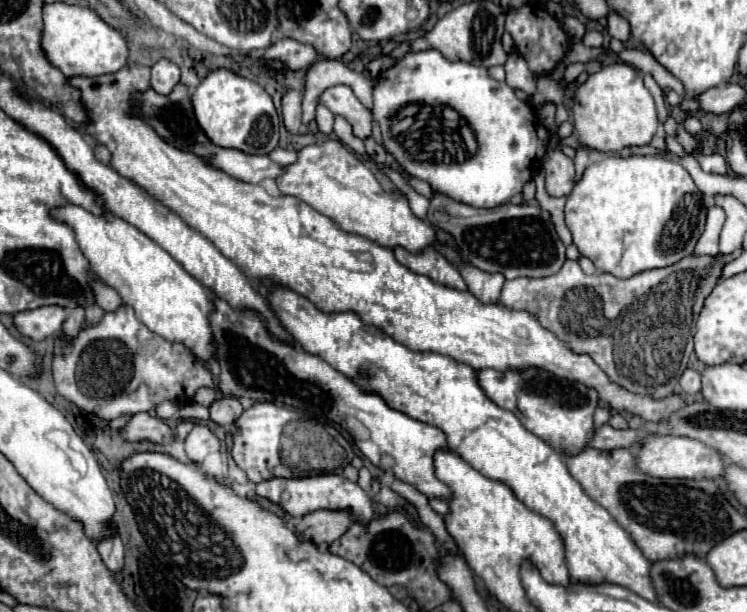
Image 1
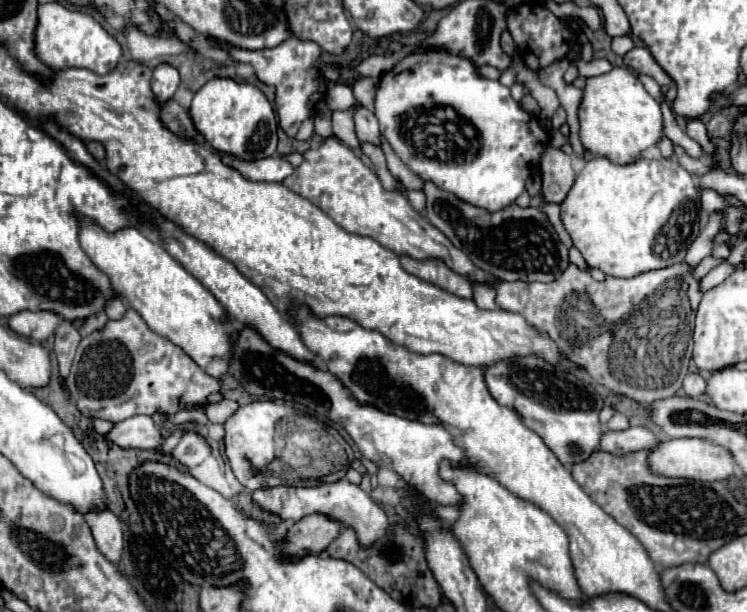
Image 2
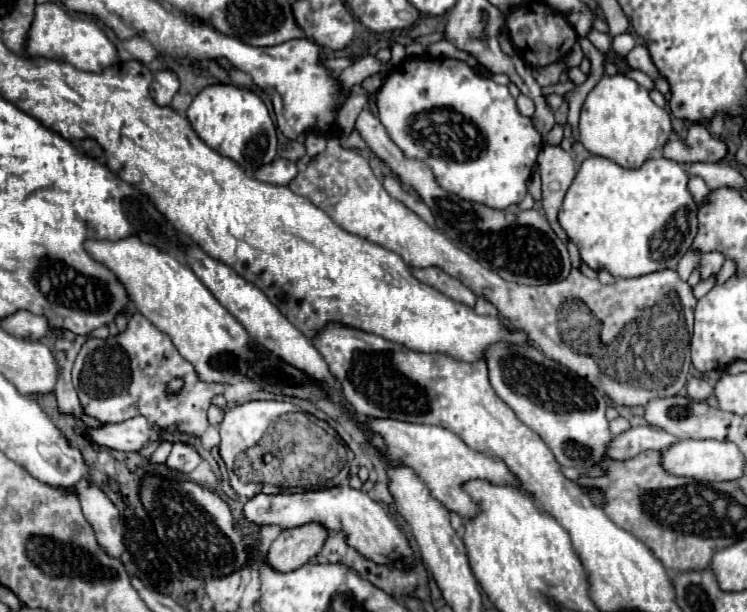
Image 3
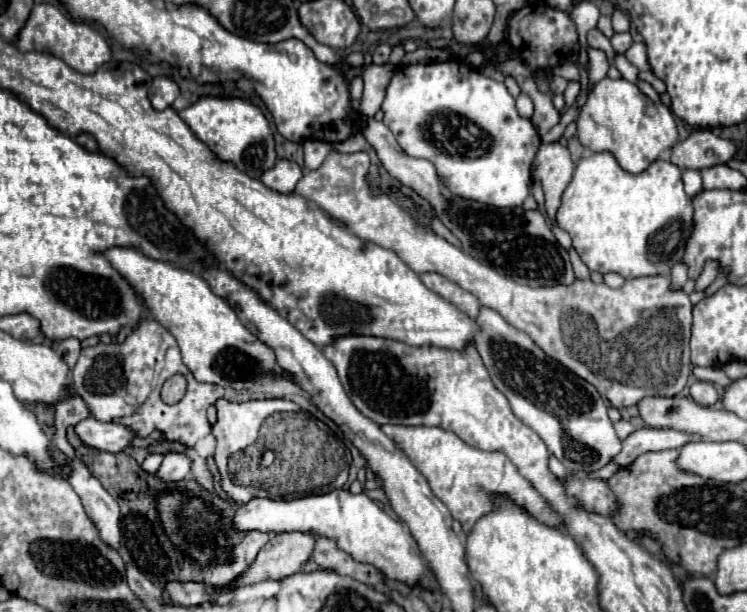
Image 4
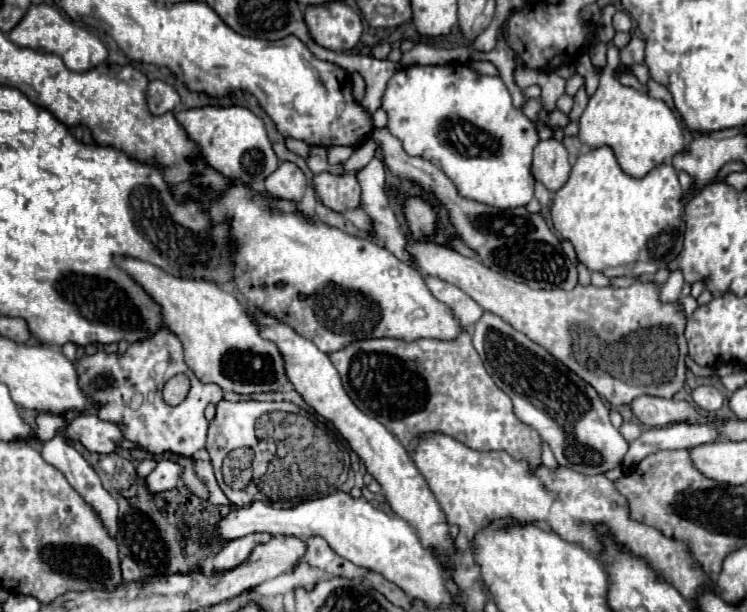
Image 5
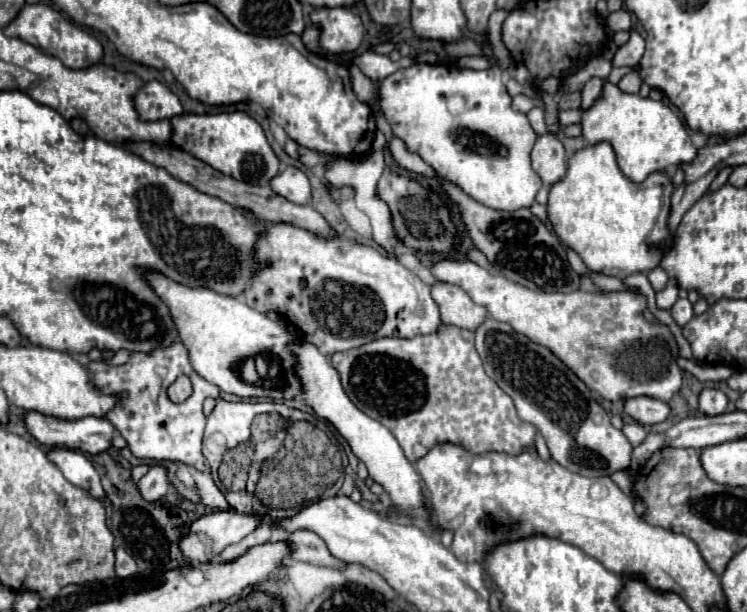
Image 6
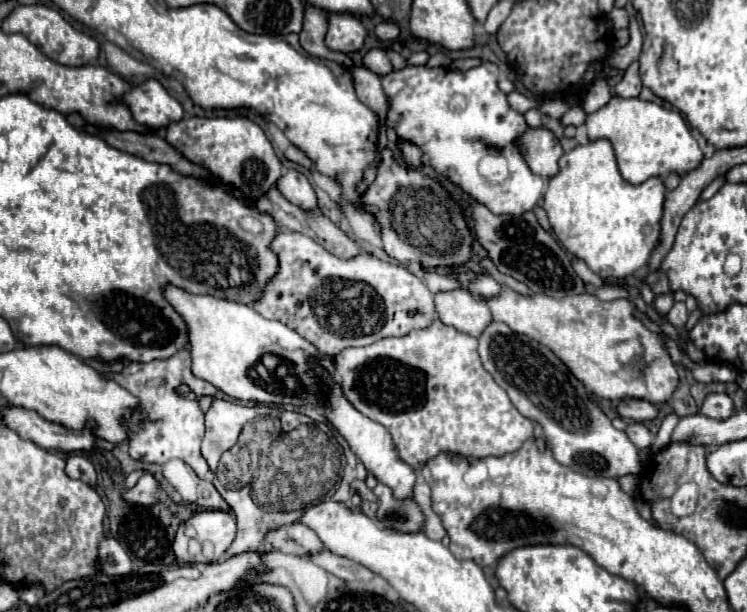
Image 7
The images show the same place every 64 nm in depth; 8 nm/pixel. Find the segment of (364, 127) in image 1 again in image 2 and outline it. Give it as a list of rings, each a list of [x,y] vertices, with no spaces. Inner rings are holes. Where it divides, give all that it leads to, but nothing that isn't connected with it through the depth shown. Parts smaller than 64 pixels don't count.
[[[334,84],[326,90],[324,102],[328,104],[330,110],[348,110],[352,106],[358,106],[358,100],[354,98],[350,86],[346,84]],[[364,106],[356,108],[354,124],[356,124],[356,136],[360,138],[360,142],[370,142],[380,146],[380,126],[376,116],[368,108]]]

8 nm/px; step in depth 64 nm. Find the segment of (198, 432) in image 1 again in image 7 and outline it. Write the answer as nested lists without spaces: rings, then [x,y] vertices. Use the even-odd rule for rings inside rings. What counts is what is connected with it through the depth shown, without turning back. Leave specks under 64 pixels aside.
[[[146,472],[138,480],[138,484],[134,488],[130,488],[130,490],[124,492],[124,500],[126,502],[134,502],[134,504],[146,504],[146,506],[150,506],[150,504],[158,502],[160,494],[162,494],[162,490],[160,490],[158,480],[154,478],[154,474]]]

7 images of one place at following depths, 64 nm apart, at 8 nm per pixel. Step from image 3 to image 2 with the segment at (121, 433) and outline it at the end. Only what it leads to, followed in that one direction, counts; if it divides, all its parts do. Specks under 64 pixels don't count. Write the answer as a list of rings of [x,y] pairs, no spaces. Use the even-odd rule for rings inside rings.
[[[140,414],[118,422],[106,438],[122,448],[158,448],[162,444],[162,430],[152,416]]]

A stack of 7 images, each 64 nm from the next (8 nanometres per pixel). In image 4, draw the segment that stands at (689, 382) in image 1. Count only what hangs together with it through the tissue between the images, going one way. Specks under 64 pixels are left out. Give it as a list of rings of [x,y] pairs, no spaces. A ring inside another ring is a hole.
[[[696,380],[692,386],[690,386],[690,396],[698,402],[698,404],[702,404],[702,406],[710,406],[710,404],[714,404],[720,396],[718,396],[718,392],[716,392],[716,386],[712,384],[712,382],[700,382],[700,380]]]

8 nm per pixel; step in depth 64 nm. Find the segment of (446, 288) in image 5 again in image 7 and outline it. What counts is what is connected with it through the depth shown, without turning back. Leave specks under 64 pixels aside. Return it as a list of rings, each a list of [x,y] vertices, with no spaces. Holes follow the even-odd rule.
[[[456,288],[450,292],[438,292],[434,302],[436,312],[444,324],[454,326],[456,330],[470,336],[480,336],[482,330],[492,322],[490,308],[476,300],[468,290]]]

